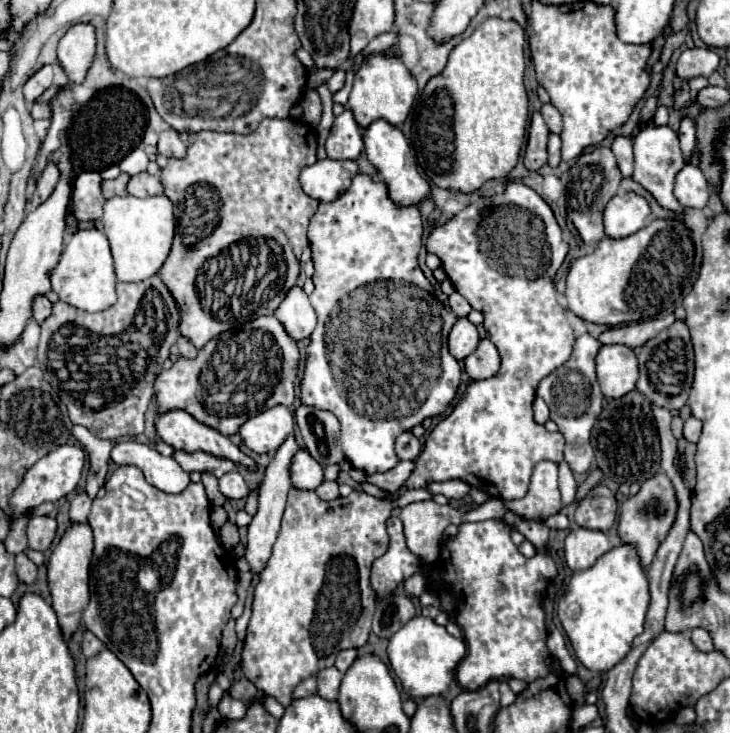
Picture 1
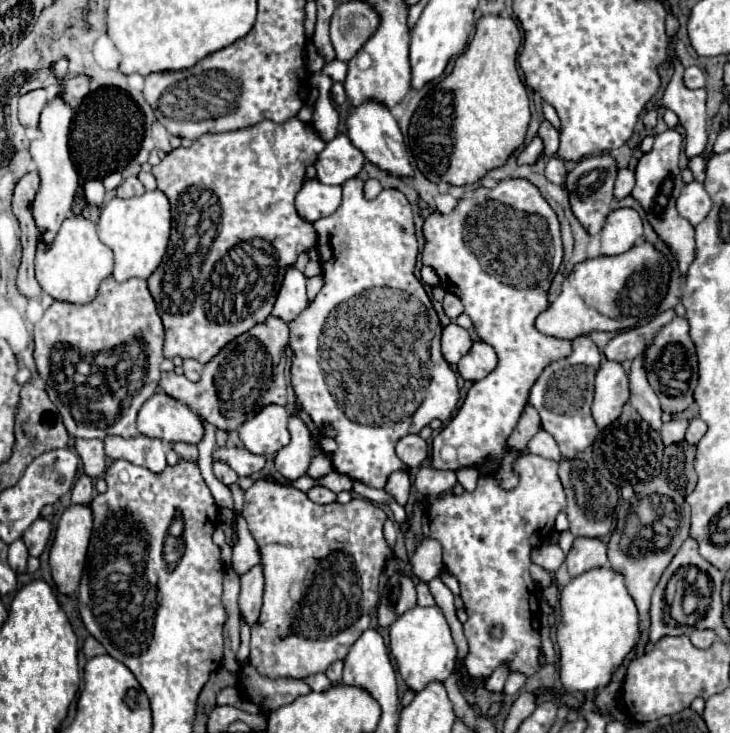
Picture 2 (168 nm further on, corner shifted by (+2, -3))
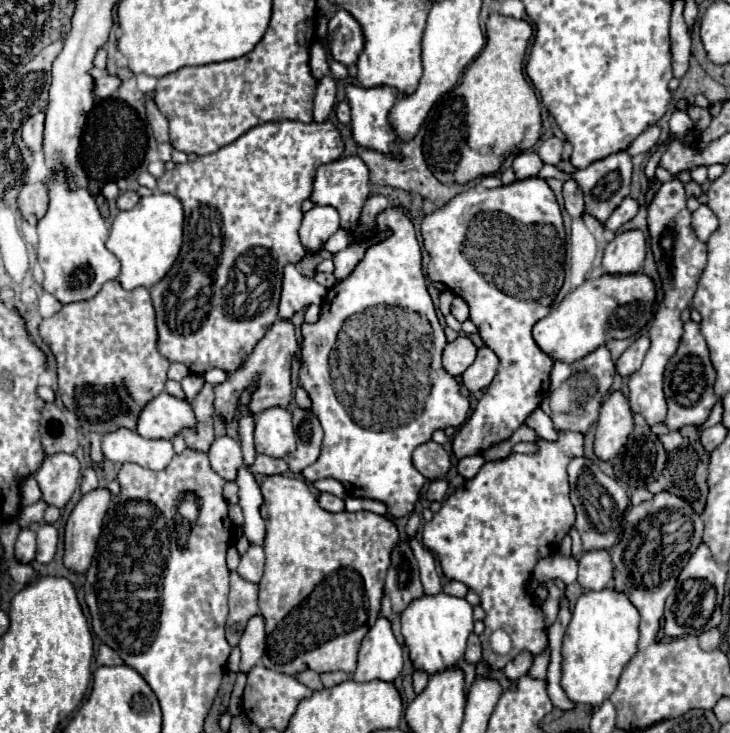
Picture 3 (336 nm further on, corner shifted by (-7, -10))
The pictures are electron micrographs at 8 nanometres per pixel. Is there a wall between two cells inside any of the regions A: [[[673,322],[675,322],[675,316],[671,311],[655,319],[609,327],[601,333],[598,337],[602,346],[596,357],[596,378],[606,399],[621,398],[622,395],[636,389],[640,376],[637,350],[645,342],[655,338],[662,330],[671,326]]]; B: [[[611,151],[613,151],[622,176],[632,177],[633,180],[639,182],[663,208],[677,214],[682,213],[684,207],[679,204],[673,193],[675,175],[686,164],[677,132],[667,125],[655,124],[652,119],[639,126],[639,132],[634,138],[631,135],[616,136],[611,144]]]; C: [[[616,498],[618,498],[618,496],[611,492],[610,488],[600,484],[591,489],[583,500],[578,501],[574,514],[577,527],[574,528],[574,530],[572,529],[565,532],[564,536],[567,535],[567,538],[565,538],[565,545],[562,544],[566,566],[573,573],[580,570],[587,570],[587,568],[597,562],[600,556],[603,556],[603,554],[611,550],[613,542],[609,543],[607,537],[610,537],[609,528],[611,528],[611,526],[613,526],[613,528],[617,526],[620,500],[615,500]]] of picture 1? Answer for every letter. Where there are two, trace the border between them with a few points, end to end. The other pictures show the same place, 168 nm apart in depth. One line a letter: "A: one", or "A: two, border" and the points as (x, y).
A: two, border (602, 345), (620, 343), (629, 345), (636, 350)
B: two, border (634, 138), (632, 143), (632, 176)
C: two, border (577, 526), (598, 529), (608, 534)

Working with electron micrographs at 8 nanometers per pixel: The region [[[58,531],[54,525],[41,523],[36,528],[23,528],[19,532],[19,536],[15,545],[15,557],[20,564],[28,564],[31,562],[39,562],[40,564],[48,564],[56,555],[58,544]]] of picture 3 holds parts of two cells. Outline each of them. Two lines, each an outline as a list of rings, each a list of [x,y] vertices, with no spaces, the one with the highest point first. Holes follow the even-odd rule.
[[[41,523],[34,528],[37,539],[37,551],[35,561],[40,564],[48,564],[56,555],[58,544],[58,531],[54,525]]]
[[[23,528],[15,543],[15,557],[20,564],[30,565],[35,561],[37,539],[34,528]]]

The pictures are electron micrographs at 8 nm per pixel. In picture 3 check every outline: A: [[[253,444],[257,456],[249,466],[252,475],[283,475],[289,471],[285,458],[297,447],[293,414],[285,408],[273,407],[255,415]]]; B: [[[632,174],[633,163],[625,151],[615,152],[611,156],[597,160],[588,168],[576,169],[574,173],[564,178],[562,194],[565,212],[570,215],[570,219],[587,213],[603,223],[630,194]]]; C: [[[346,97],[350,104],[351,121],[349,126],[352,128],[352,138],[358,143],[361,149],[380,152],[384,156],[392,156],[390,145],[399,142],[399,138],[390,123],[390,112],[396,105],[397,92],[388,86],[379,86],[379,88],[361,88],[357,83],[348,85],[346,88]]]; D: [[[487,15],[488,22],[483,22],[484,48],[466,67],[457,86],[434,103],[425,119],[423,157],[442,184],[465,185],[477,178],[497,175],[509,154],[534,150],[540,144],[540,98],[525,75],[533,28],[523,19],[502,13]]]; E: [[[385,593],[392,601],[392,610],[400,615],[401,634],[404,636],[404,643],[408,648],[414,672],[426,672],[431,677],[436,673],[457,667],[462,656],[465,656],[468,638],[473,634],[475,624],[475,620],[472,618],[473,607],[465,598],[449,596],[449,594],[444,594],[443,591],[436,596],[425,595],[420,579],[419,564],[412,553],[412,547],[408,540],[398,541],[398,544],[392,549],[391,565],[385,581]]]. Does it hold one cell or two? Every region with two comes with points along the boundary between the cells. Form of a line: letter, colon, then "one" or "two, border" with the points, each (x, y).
A: two, border (257, 454), (264, 453), (272, 457), (284, 459)
B: two, border (567, 177), (572, 178), (579, 185), (585, 212)
C: one
D: one
E: two, border (424, 595), (414, 599), (400, 614)

